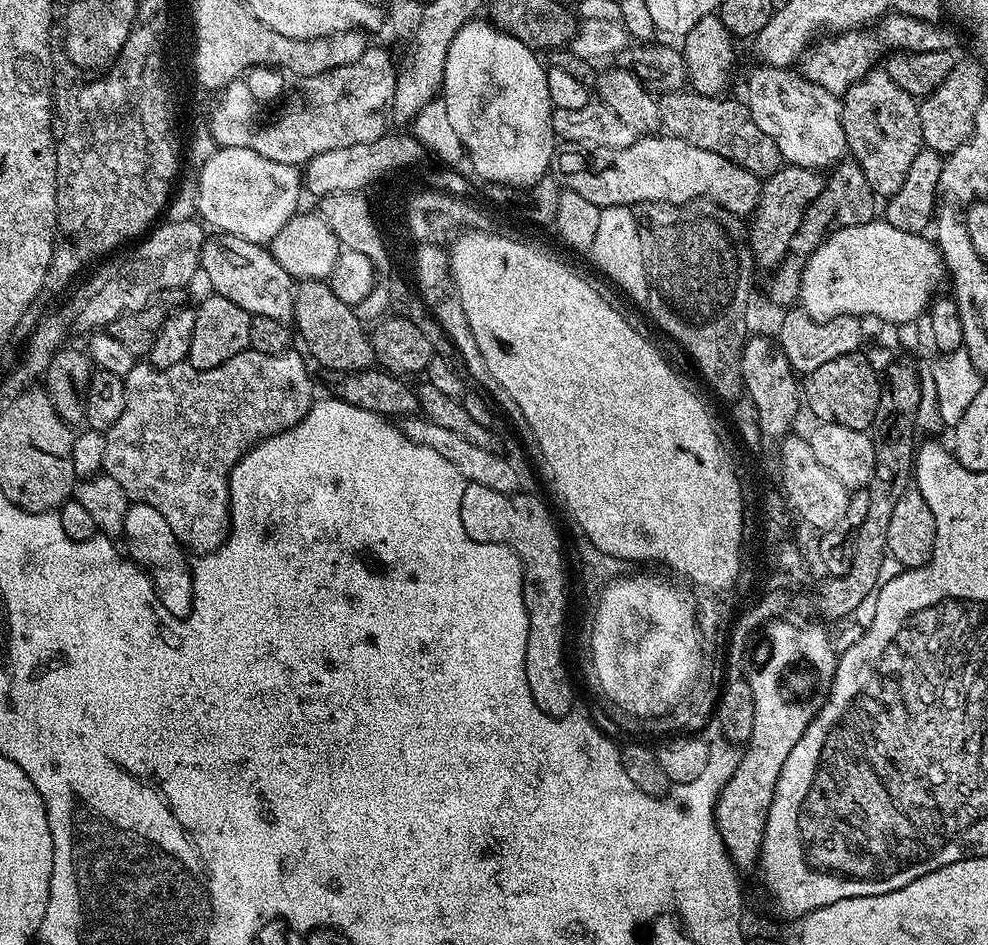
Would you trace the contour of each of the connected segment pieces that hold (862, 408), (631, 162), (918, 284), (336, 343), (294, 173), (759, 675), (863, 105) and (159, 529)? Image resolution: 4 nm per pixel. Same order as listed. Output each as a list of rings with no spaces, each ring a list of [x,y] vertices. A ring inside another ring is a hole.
[[[863,351],[842,354],[842,358],[833,358],[823,366],[818,366],[818,370],[807,373],[802,380],[802,400],[817,417],[817,421],[825,424],[837,424],[838,426],[850,426],[850,430],[868,432],[875,422],[875,412],[879,408],[882,399],[882,380],[874,369],[870,366],[867,355]]]
[[[644,134],[630,146],[622,146],[622,150],[609,148],[585,148],[578,144],[561,143],[552,155],[551,175],[556,177],[561,189],[582,194],[594,206],[643,206],[645,204],[685,204],[691,200],[710,199],[721,204],[730,214],[748,218],[755,213],[760,201],[761,177],[750,170],[730,162],[730,158],[722,158],[722,154],[714,154],[714,150],[702,150],[702,146],[690,146],[677,136],[667,134]]]
[[[874,218],[865,224],[858,226],[846,226],[837,232],[831,232],[822,243],[810,254],[810,258],[804,263],[804,269],[800,275],[800,298],[799,307],[806,314],[810,314],[810,318],[815,320],[833,320],[838,316],[859,316],[867,318],[867,316],[877,316],[880,320],[889,320],[892,326],[901,324],[910,324],[919,321],[920,315],[929,311],[930,305],[933,303],[934,297],[937,295],[936,287],[946,280],[946,267],[943,257],[940,256],[939,249],[932,243],[927,235],[919,232],[907,232],[906,230],[898,230],[898,226],[890,226],[888,221],[883,218]]]
[[[323,280],[299,281],[299,283],[297,283],[295,287],[293,287],[292,297],[294,298],[294,306],[292,307],[291,323],[294,325],[294,328],[296,324],[297,329],[295,328],[295,331],[298,333],[298,336],[299,336],[298,331],[300,331],[300,336],[302,339],[304,339],[305,346],[308,347],[309,353],[307,352],[307,355],[311,357],[313,361],[315,361],[314,359],[316,359],[317,362],[320,363],[322,367],[329,368],[329,370],[332,371],[332,374],[339,374],[341,372],[364,372],[367,370],[367,368],[373,367],[373,365],[376,364],[376,355],[374,354],[372,341],[370,339],[369,333],[366,331],[366,328],[364,332],[364,327],[366,327],[365,321],[356,316],[356,310],[355,307],[353,307],[353,305],[347,304],[346,302],[338,302],[338,298],[334,298],[332,288],[329,286],[328,283],[326,283]]]
[[[217,147],[212,157],[203,161],[199,167],[200,177],[194,181],[196,211],[199,219],[209,229],[216,228],[212,230],[217,233],[267,245],[278,234],[278,230],[282,230],[282,226],[286,226],[286,222],[290,222],[290,218],[297,215],[296,203],[300,200],[300,192],[302,193],[302,172],[295,164],[274,162],[245,148]]]
[[[776,618],[763,629],[760,641],[756,644],[756,649],[751,649],[750,663],[746,668],[748,685],[750,692],[754,694],[754,730],[746,742],[738,770],[726,782],[726,786],[720,791],[720,796],[716,799],[716,825],[722,834],[722,842],[730,854],[733,864],[737,869],[745,870],[757,863],[760,859],[760,847],[764,837],[764,827],[768,811],[774,798],[774,790],[778,782],[778,774],[782,774],[782,766],[794,750],[798,738],[806,734],[806,726],[822,710],[822,706],[827,702],[828,695],[834,682],[836,673],[836,662],[838,659],[838,648],[832,645],[832,640],[828,637],[828,632],[820,624],[791,624],[787,618]]]
[[[873,70],[843,93],[840,121],[846,130],[851,159],[862,166],[862,174],[866,174],[872,191],[880,198],[894,195],[906,182],[910,162],[924,147],[917,97],[906,94],[886,70]]]
[[[129,503],[124,518],[122,540],[127,555],[152,579],[152,586],[162,606],[166,606],[170,614],[181,618],[187,616],[192,603],[192,570],[189,557],[184,557],[186,555],[184,545],[174,534],[174,530],[170,530],[170,522],[166,522],[166,518],[162,518],[162,514],[154,510],[154,506]]]

